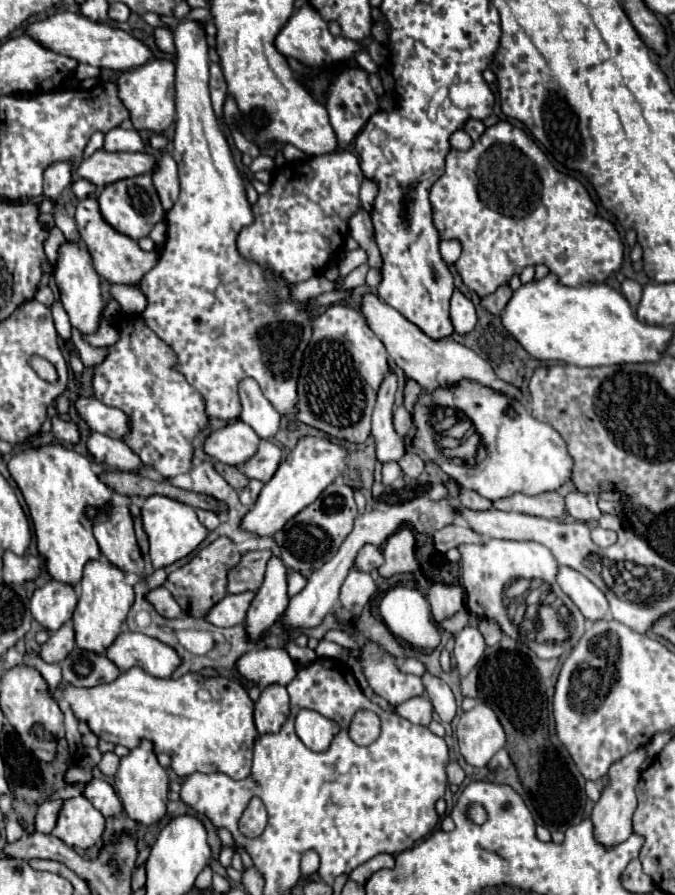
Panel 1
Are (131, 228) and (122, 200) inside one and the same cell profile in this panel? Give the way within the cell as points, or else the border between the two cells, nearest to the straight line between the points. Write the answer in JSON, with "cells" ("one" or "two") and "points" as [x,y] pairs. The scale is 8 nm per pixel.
{"cells":"one","points":[[132,223]]}

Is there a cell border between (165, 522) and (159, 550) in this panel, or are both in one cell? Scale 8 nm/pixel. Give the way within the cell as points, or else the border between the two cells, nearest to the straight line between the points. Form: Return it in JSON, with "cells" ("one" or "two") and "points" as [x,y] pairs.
{"cells":"one","points":[[163,536]]}

